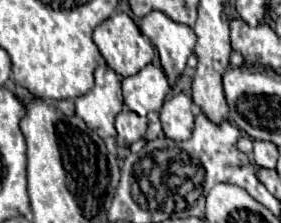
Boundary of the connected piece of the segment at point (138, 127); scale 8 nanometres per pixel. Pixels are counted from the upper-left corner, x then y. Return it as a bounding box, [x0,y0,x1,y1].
[115,110,148,146]

